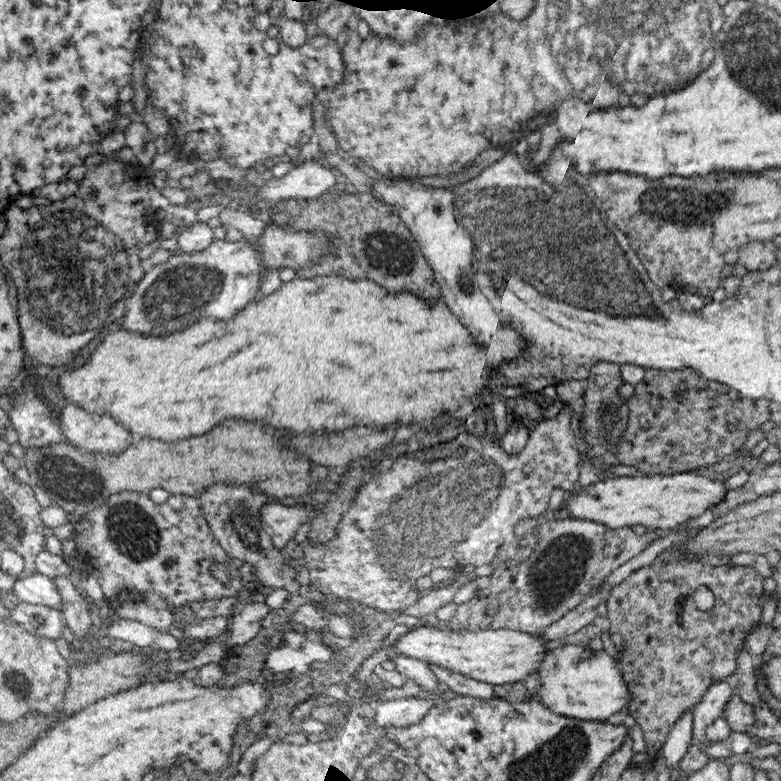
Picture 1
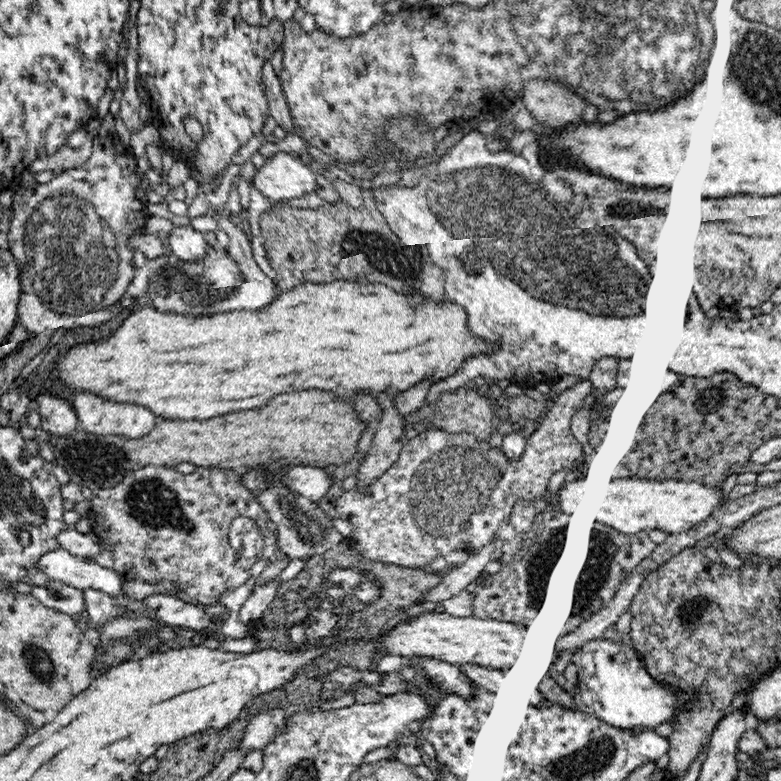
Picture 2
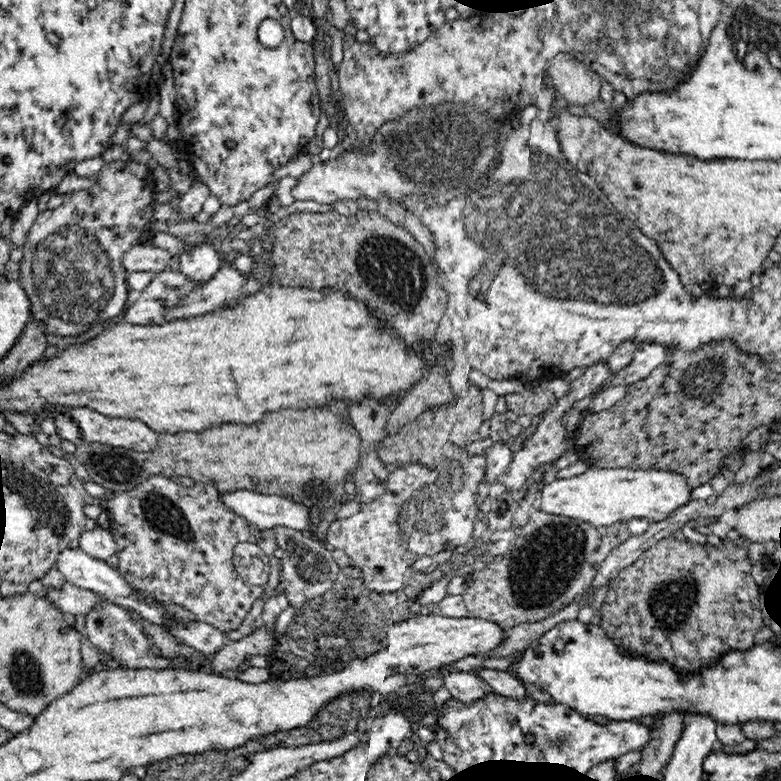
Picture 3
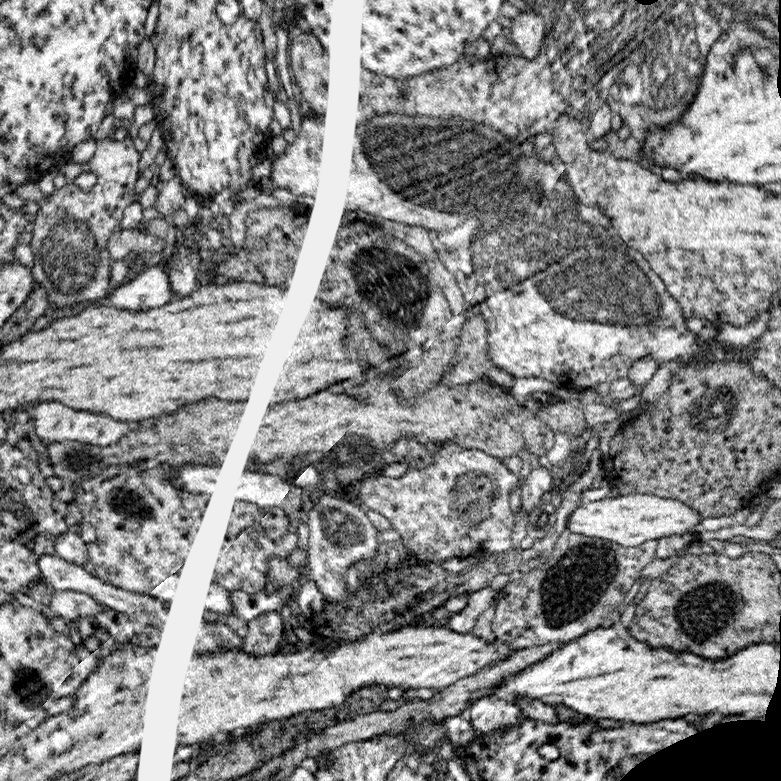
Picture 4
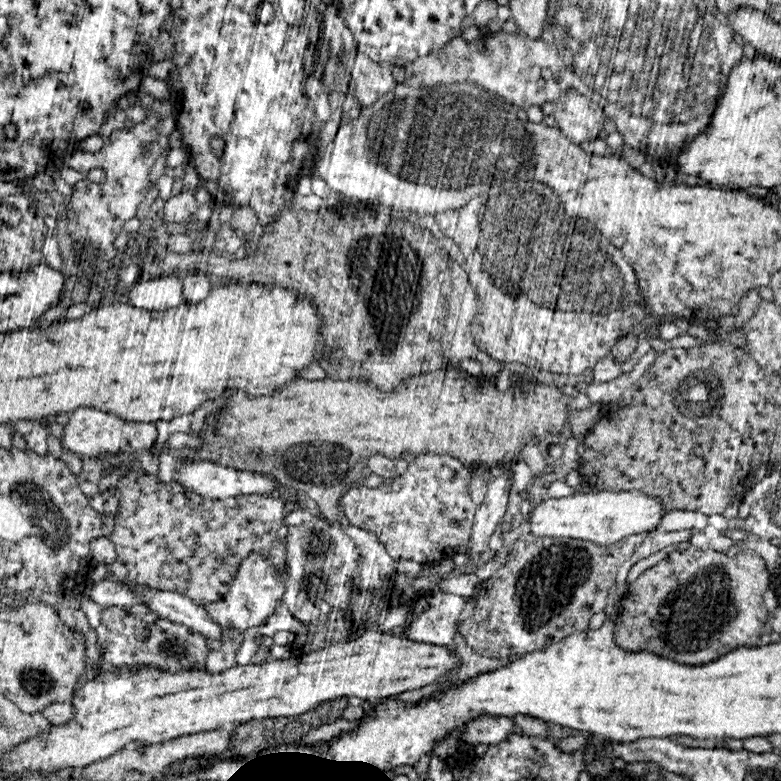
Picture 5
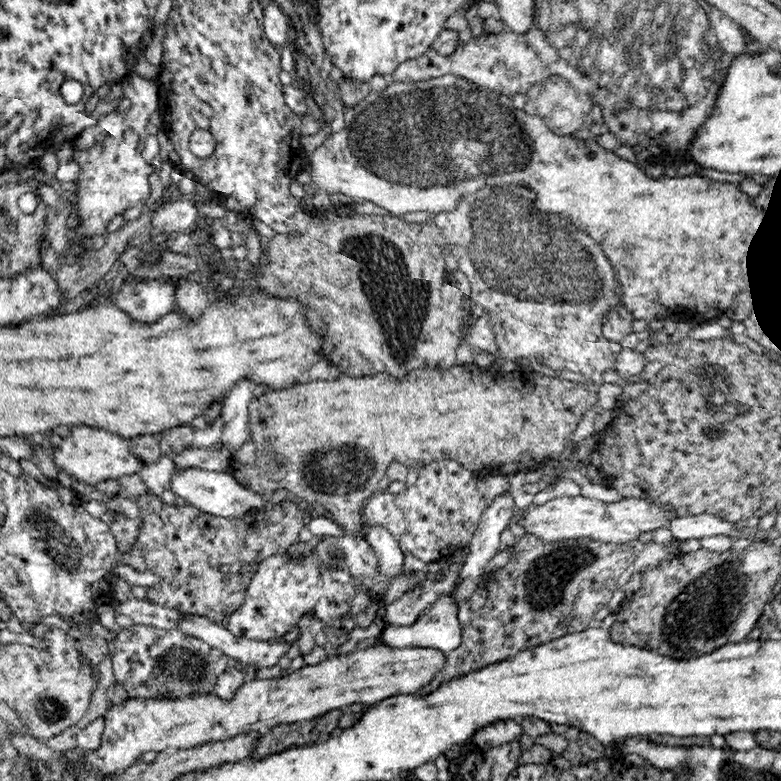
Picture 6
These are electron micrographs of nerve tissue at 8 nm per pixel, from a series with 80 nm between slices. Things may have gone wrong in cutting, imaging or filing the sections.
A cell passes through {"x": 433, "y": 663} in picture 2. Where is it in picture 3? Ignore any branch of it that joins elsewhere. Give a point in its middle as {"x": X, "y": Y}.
{"x": 467, "y": 688}

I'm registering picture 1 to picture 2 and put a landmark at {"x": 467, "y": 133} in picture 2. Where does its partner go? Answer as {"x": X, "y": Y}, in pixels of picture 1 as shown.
{"x": 504, "y": 152}

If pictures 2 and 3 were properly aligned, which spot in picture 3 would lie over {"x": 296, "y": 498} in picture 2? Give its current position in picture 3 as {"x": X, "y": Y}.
{"x": 293, "y": 530}

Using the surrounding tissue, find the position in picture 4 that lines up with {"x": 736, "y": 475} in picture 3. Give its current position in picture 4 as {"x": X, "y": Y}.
{"x": 754, "y": 505}

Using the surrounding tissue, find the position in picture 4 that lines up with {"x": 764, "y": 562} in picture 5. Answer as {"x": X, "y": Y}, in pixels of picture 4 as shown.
{"x": 780, "y": 563}

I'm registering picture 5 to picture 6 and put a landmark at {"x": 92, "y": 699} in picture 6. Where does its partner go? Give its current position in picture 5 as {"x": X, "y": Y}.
{"x": 75, "y": 681}

